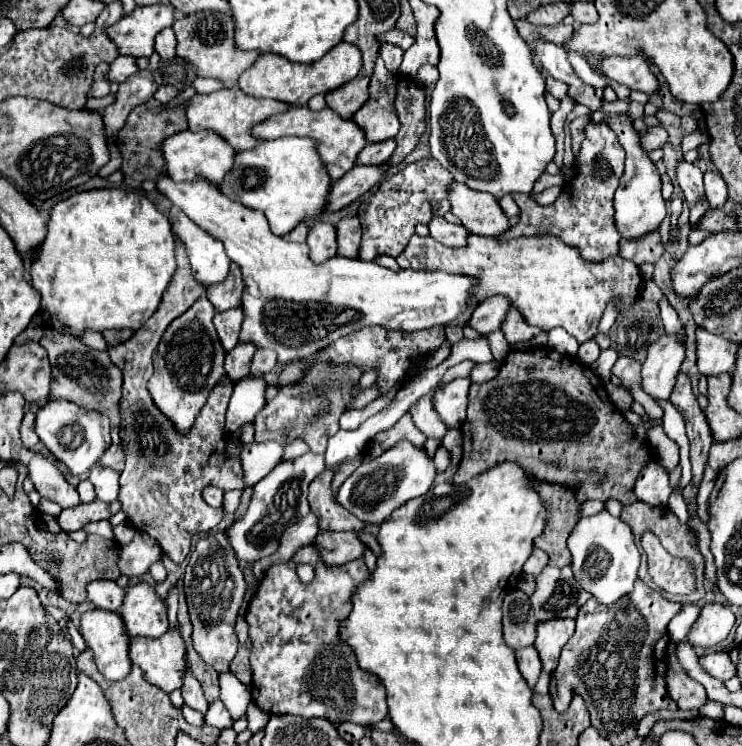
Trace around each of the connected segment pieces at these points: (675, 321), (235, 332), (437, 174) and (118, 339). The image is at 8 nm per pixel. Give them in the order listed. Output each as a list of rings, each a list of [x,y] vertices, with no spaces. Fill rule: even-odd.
[[[665,297],[661,303],[659,303],[659,307],[661,307],[661,319],[663,319],[663,325],[665,325],[665,333],[671,333],[671,335],[681,333],[681,337],[685,339],[687,335],[685,335],[683,323],[679,321],[677,311],[673,309],[673,305],[669,303],[669,299],[667,299],[667,297]]]
[[[235,307],[235,309],[225,311],[225,313],[215,313],[213,323],[215,323],[217,335],[219,335],[225,351],[231,351],[237,345],[237,337],[239,337],[241,323],[243,323],[241,307]]]
[[[421,159],[415,161],[401,171],[397,171],[393,177],[385,179],[377,193],[369,195],[361,207],[357,217],[363,225],[363,239],[359,247],[357,259],[375,261],[379,255],[397,257],[407,247],[411,235],[415,233],[415,225],[429,223],[433,219],[431,203],[433,199],[445,199],[447,197],[447,183],[451,183],[453,177],[449,171],[445,171],[435,159]]]
[[[105,331],[103,337],[109,345],[119,345],[119,343],[127,341],[127,337],[131,337],[131,331],[129,333],[127,331]]]

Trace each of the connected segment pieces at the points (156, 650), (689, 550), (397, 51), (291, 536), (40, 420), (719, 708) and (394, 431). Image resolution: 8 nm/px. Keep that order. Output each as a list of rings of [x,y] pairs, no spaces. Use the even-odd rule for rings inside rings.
[[[177,629],[157,637],[137,637],[129,641],[129,659],[141,667],[145,681],[171,693],[181,689],[181,677],[185,671],[185,643]]]
[[[637,501],[637,503],[633,503],[633,505],[623,507],[619,519],[625,521],[625,523],[631,527],[631,531],[633,531],[633,535],[635,535],[635,545],[637,545],[637,547],[639,547],[639,541],[641,541],[641,533],[643,533],[643,531],[651,531],[651,533],[655,533],[655,535],[659,537],[661,545],[663,545],[671,555],[675,555],[675,557],[687,557],[689,561],[693,561],[695,571],[697,571],[697,593],[691,593],[691,595],[669,595],[669,593],[663,593],[665,599],[677,601],[677,603],[685,605],[685,603],[697,603],[697,601],[701,601],[701,599],[705,597],[705,587],[703,587],[703,581],[705,581],[705,557],[701,555],[701,551],[699,551],[699,547],[697,547],[695,535],[689,531],[687,525],[683,525],[683,523],[671,513],[669,507],[653,507],[653,505],[647,505],[647,503],[643,503],[643,501]]]
[[[389,43],[381,45],[381,57],[383,57],[385,67],[387,67],[391,73],[395,73],[395,71],[399,69],[403,55],[404,51],[400,47],[389,45]]]
[[[311,509],[309,515],[301,521],[297,521],[295,525],[291,525],[283,535],[281,535],[281,543],[279,543],[279,549],[275,555],[271,557],[265,557],[257,563],[253,563],[253,573],[255,573],[255,585],[253,585],[253,593],[255,593],[255,587],[257,583],[261,581],[261,577],[265,575],[265,571],[277,563],[285,563],[289,561],[291,557],[297,552],[299,547],[303,545],[311,545],[311,541],[315,539],[319,531],[319,515]]]
[[[49,399],[47,403],[41,405],[37,411],[37,421],[35,421],[35,431],[39,439],[45,443],[45,447],[69,467],[73,475],[81,475],[89,471],[91,465],[99,461],[99,457],[105,453],[105,449],[111,445],[109,437],[109,419],[103,417],[97,411],[83,409],[71,401],[65,399]]]
[[[709,701],[699,709],[699,713],[702,717],[707,717],[713,720],[724,719],[723,705],[715,703],[715,701]]]
[[[407,413],[407,415],[403,415],[391,429],[382,431],[375,435],[375,437],[369,442],[367,447],[367,453],[369,454],[370,446],[373,440],[376,439],[381,441],[381,439],[391,439],[391,441],[401,441],[401,439],[407,439],[407,441],[413,441],[417,447],[423,447],[423,443],[425,443],[425,435],[415,427],[415,423],[413,423],[413,419],[411,419],[411,415]]]

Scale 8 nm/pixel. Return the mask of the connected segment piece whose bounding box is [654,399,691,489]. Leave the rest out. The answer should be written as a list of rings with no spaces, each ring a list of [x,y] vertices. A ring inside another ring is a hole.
[[[654,399],[657,404],[663,409],[663,429],[665,433],[675,441],[679,443],[681,447],[681,489],[687,487],[691,483],[691,463],[689,463],[689,441],[687,441],[687,435],[685,435],[685,421],[681,417],[681,413],[671,405],[669,400],[657,400]]]

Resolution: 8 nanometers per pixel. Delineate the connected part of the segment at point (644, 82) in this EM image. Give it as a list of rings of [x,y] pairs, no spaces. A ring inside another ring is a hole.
[[[643,53],[627,55],[627,57],[605,57],[597,63],[601,73],[621,85],[627,85],[629,89],[653,93],[659,89],[657,77],[649,69],[649,59]]]

